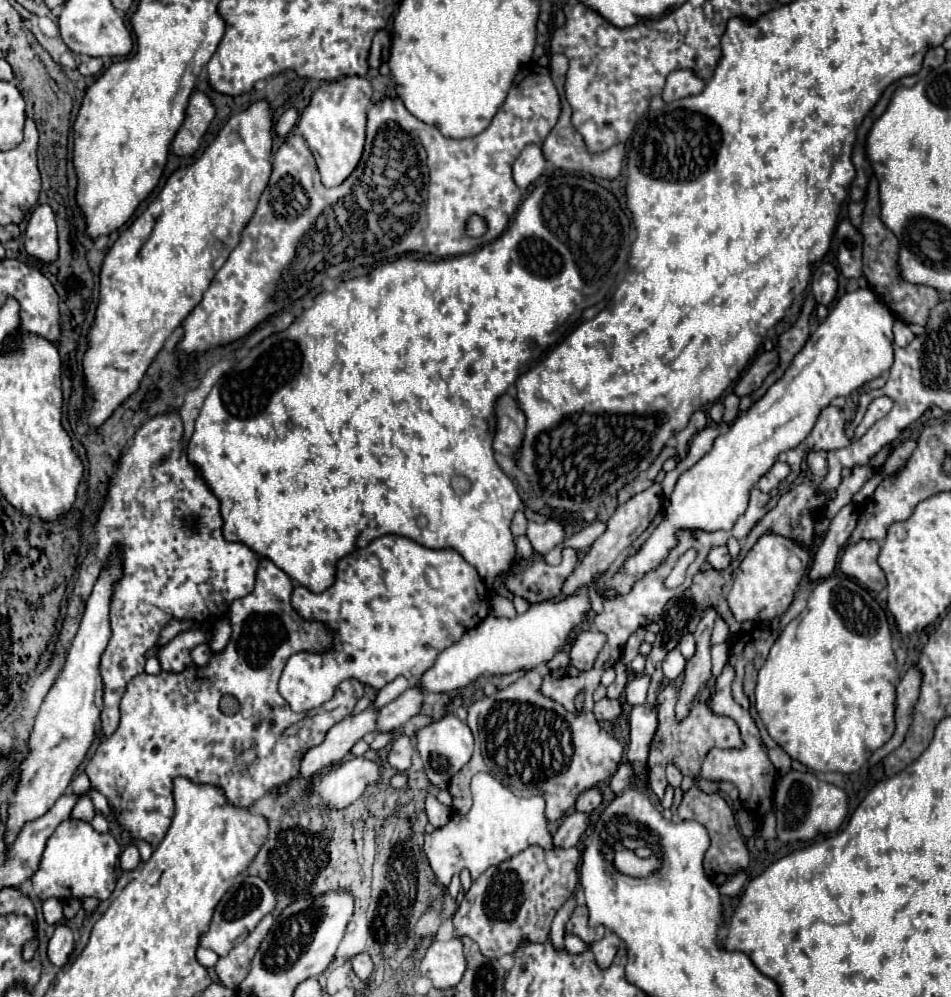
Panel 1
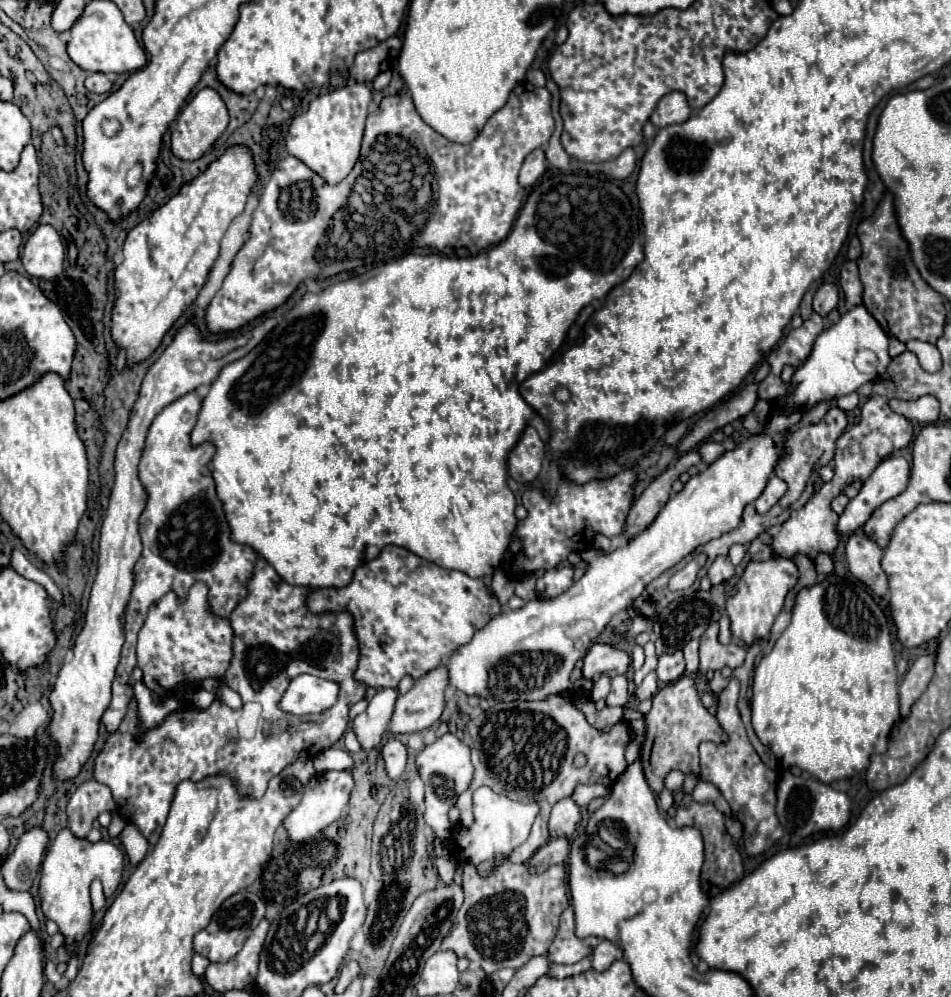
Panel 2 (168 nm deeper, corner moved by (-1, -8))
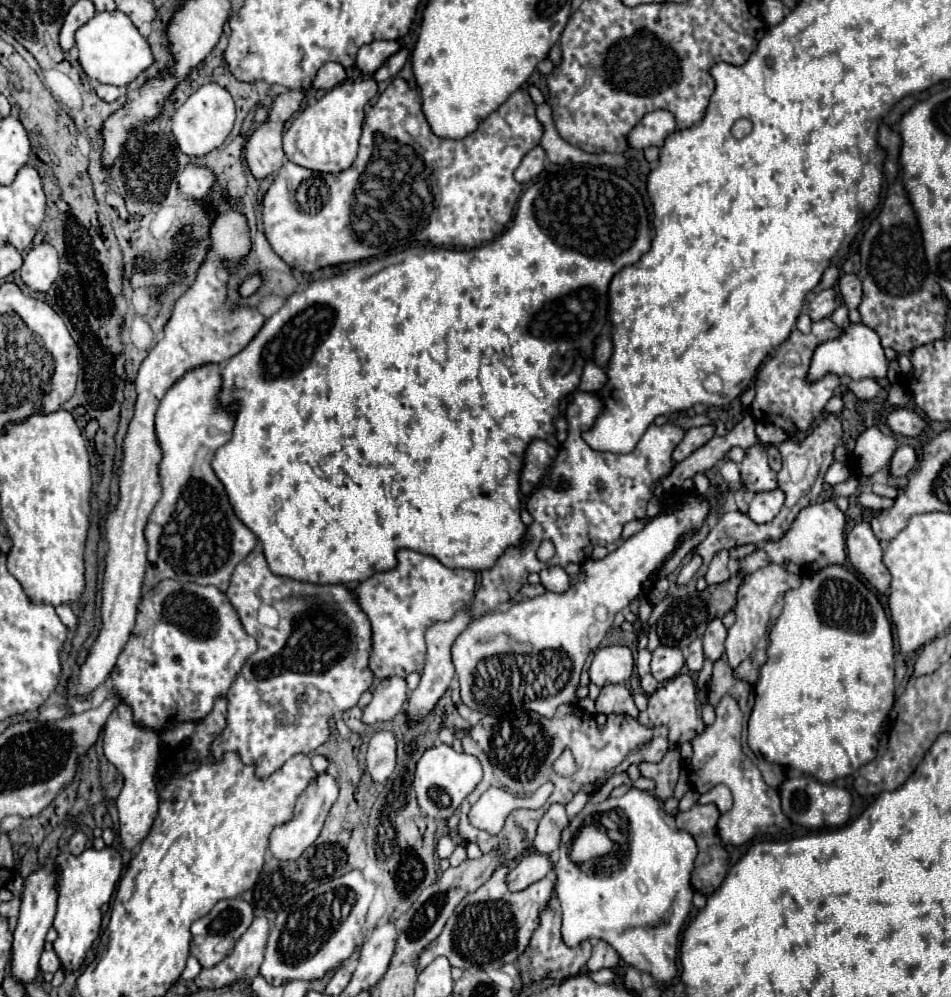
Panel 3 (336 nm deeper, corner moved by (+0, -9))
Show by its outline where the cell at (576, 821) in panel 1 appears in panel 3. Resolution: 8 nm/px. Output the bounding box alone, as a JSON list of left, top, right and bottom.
[507,851,551,891]

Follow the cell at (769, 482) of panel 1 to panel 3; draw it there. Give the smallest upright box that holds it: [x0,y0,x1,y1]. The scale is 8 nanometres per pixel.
[747,489,785,525]

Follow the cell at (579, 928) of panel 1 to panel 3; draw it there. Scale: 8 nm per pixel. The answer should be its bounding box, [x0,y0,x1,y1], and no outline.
[519,893,591,981]

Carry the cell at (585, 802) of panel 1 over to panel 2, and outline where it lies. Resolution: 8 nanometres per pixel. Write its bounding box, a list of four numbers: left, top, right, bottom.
[550,798,582,836]

